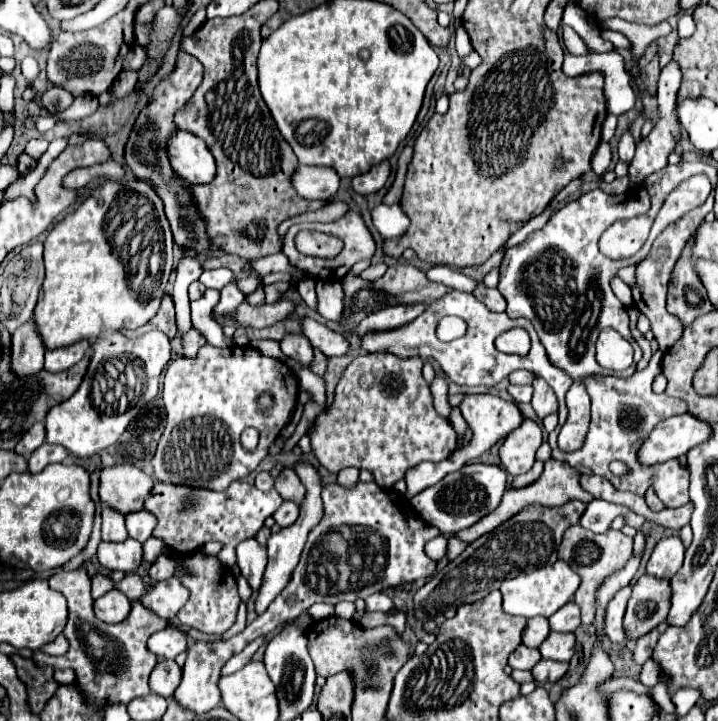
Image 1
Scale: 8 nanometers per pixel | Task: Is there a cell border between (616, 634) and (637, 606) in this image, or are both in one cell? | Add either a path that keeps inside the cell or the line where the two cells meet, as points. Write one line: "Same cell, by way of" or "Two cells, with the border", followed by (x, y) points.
Two cells, with the border (631, 588), (631, 597), (627, 604), (626, 614), (623, 620), (623, 626), (632, 643)

